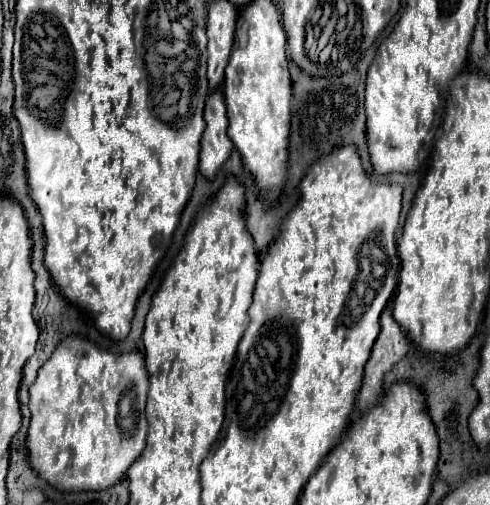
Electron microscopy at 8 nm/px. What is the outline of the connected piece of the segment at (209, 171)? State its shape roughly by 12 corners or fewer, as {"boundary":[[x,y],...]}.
{"boundary":[[222,89],[206,97],[200,173],[212,179],[230,157]]}

